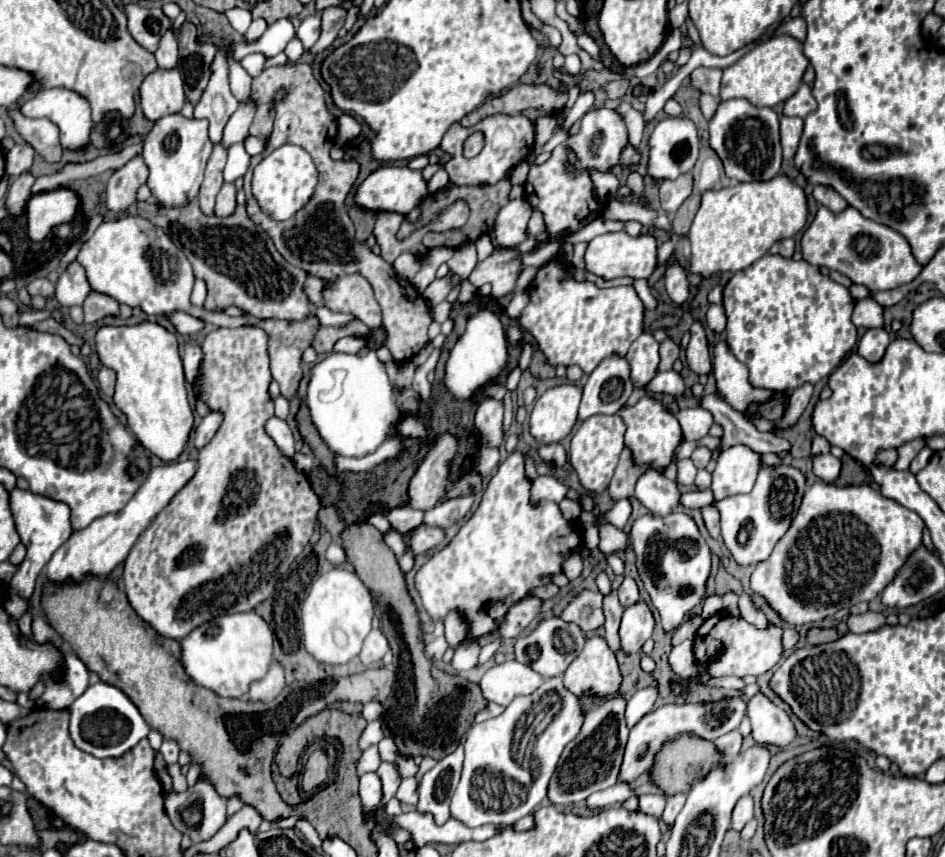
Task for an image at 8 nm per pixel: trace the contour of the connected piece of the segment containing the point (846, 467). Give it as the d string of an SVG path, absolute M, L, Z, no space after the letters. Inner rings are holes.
M843 455L841 461L843 461L843 469L841 469L841 475L835 481L837 485L863 485L863 483L873 481L869 469L863 463L859 463L859 461L855 461L847 455Z

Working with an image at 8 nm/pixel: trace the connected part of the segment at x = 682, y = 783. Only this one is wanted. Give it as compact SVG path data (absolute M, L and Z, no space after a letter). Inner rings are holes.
M679 735L677 739L669 741L663 745L659 757L655 759L655 769L653 769L653 783L659 785L667 795L677 795L677 793L687 793L701 777L705 777L709 771L715 767L723 767L719 761L723 755L715 747L715 743L701 739L697 735Z

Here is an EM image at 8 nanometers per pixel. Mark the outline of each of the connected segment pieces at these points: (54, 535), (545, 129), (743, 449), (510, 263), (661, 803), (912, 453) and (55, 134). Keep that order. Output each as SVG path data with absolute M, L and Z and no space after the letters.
M13 489L11 491L11 511L15 517L15 527L21 535L21 543L27 547L27 555L19 565L19 571L11 579L11 587L19 595L31 595L35 587L35 579L41 569L47 565L51 555L71 537L73 529L69 525L69 507L63 501L55 501L43 495L35 495L31 491Z
M539 117L535 121L535 147L543 147L555 133L555 117Z
M733 445L723 451L717 459L717 467L713 475L713 495L715 499L723 499L737 493L749 493L755 485L755 479L763 467L761 453L753 451L747 445Z
M493 243L493 253L475 267L469 281L475 287L491 283L491 295L495 299L503 299L505 295L511 295L515 291L515 283L523 269L525 265L521 261L521 251L517 247L501 247Z
M639 795L639 811L661 817L665 809L665 795Z
M915 439L915 441L909 441L905 445L899 447L899 461L895 463L895 469L909 469L909 463L911 459L917 457L917 453L925 447L925 439Z
M21 109L9 111L17 133L35 147L39 155L43 155L47 161L59 161L61 159L61 143L59 143L59 131L51 121L47 119L31 119L21 113Z

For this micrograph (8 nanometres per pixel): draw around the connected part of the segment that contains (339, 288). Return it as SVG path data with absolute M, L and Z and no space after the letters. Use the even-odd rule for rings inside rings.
M343 277L331 289L325 287L325 305L337 313L359 317L371 331L381 327L381 307L363 277Z

